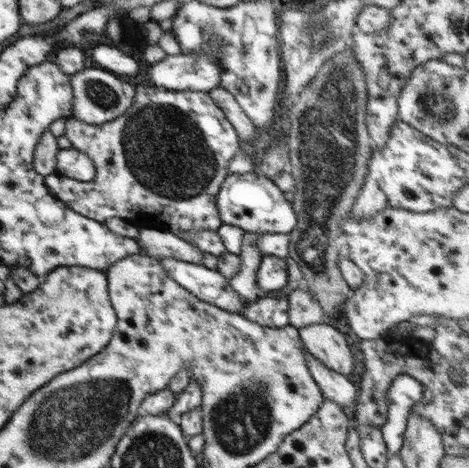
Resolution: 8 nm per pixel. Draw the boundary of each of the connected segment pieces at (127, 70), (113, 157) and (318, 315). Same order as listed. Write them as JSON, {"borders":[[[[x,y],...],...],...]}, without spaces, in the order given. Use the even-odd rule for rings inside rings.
{"borders":[[[[110,43],[93,47],[92,60],[106,71],[119,76],[128,76],[128,78],[136,76],[140,70],[140,64],[134,56],[126,55]]],[[[138,84],[135,85],[135,97],[130,108],[124,114],[115,117],[113,120],[104,120],[103,124],[94,125],[87,124],[72,117],[66,119],[65,138],[70,140],[73,148],[84,152],[92,160],[96,169],[96,177],[91,182],[79,182],[55,172],[53,175],[45,178],[45,184],[48,190],[68,208],[74,210],[74,212],[101,223],[105,223],[110,218],[122,218],[139,229],[158,228],[169,230],[175,235],[184,231],[196,233],[200,229],[218,230],[223,224],[222,218],[220,218],[220,212],[218,212],[218,206],[216,206],[216,197],[225,179],[229,176],[228,167],[230,161],[233,160],[233,157],[240,149],[238,143],[239,137],[232,124],[227,120],[224,112],[212,101],[208,93],[209,91],[194,91],[192,89],[187,91],[170,91],[164,88]]],[[[305,283],[299,285],[294,292],[289,294],[288,304],[289,322],[296,328],[327,321],[322,306],[310,294]]]]}

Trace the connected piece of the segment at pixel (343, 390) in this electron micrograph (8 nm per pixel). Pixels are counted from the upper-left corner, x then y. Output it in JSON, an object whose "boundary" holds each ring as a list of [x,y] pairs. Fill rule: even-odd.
{"boundary":[[[304,350],[304,355],[306,355],[306,363],[308,363],[310,374],[320,386],[325,399],[336,402],[342,408],[352,408],[354,404],[356,405],[359,394],[357,383],[350,377],[338,374],[338,372],[324,366],[308,350]]]}

